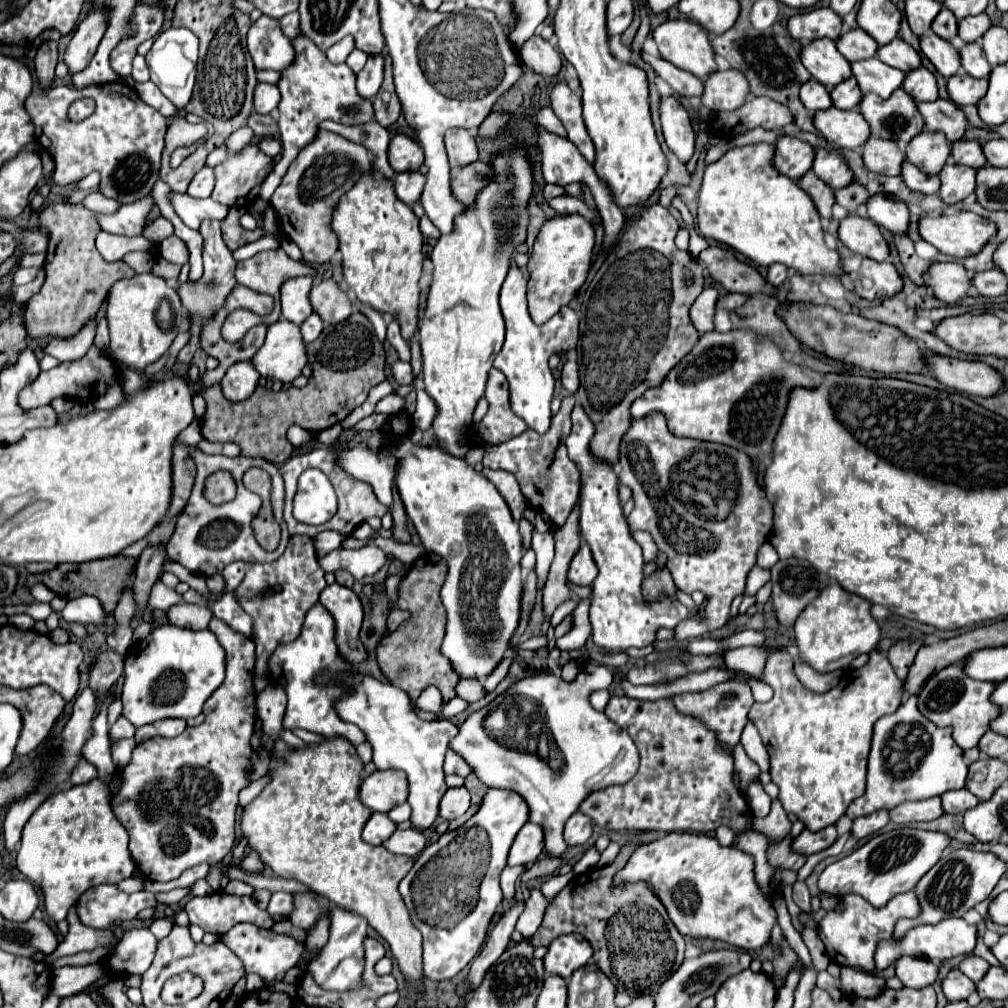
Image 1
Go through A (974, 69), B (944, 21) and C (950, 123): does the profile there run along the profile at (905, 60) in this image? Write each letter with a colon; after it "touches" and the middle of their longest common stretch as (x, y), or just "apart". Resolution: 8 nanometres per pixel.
A: apart
B: apart
C: apart

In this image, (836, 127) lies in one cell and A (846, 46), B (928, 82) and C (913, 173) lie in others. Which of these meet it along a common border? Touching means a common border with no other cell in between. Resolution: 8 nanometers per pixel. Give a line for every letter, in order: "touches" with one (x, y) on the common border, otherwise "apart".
A: apart
B: apart
C: apart

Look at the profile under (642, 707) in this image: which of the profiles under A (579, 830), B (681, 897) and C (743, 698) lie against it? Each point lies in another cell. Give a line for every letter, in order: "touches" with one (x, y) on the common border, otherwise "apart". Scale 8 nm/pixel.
A: touches (588, 817)
B: touches (686, 831)
C: touches (701, 722)

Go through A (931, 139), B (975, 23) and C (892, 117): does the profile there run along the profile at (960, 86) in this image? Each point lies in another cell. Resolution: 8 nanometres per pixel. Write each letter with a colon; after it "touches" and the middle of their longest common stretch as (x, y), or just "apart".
A: apart
B: apart
C: apart

